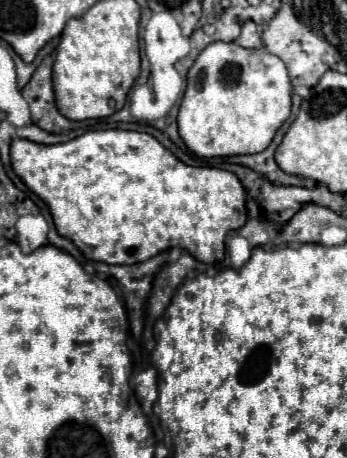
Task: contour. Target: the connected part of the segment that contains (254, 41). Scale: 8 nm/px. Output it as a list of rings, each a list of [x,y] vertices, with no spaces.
[[[246,22],[242,26],[242,34],[238,36],[236,44],[244,46],[244,48],[262,48],[262,40],[260,40],[260,28],[254,22]]]

